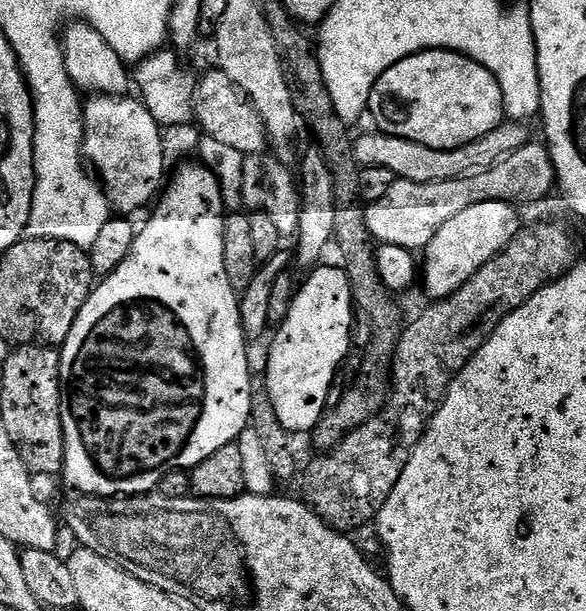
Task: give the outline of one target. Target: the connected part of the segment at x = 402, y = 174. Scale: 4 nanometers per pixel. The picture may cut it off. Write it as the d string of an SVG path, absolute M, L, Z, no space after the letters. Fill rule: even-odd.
M506 120L491 132L487 132L487 136L450 150L427 148L427 144L419 144L415 140L403 140L399 136L372 132L373 134L365 134L354 141L353 159L361 168L391 168L391 172L395 172L395 176L402 182L439 184L443 180L467 180L467 176L480 176L483 172L491 172L491 168L503 164L507 156L515 156L519 148L531 141L529 128L524 122Z

